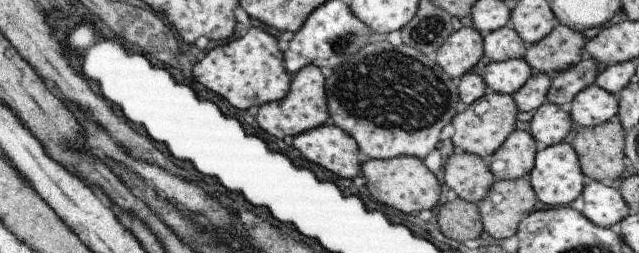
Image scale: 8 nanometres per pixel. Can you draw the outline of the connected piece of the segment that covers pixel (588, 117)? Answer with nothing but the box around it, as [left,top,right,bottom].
[567,84,618,128]

